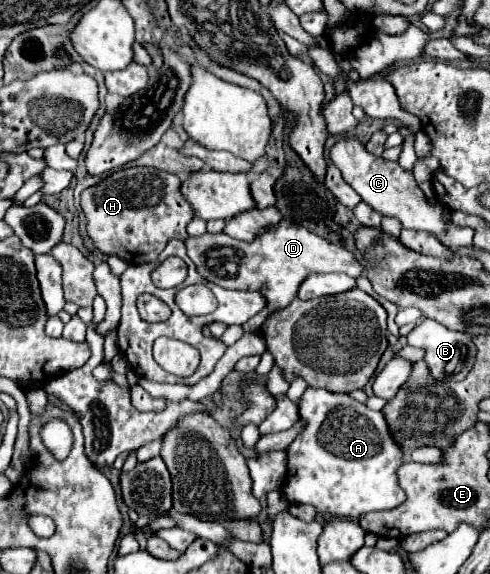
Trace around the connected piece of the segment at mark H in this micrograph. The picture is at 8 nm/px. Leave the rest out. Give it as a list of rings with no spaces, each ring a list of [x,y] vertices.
[[[154,167],[118,169],[98,185],[82,191],[82,213],[86,217],[86,233],[102,255],[114,255],[126,263],[154,263],[170,239],[186,239],[186,225],[194,217],[192,207],[180,195],[180,177]]]

